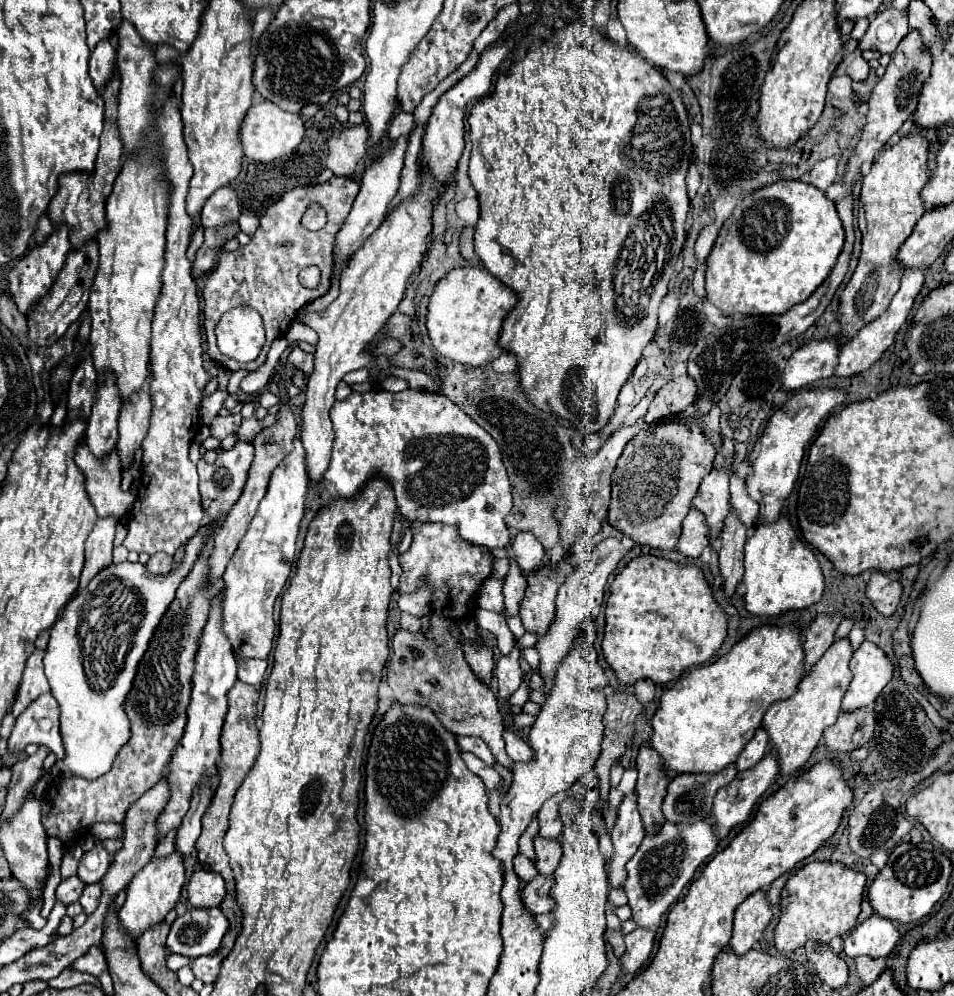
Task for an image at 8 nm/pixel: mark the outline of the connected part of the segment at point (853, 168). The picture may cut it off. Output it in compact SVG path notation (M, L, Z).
M911 30L897 46L897 50L891 54L891 62L887 66L885 76L879 80L879 84L875 86L875 90L869 96L869 112L867 112L867 124L861 132L861 142L857 144L849 164L847 164L847 174L845 174L845 182L853 182L855 176L859 174L861 166L865 162L871 162L875 158L875 154L885 146L885 142L901 128L901 124L911 118L911 114L917 110L917 100L919 100L919 92L923 90L923 82L927 82L927 78L931 76L931 62L933 62L933 54L931 50L925 46L921 32L919 30Z

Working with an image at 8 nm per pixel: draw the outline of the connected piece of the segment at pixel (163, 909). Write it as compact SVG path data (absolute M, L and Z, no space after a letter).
M173 852L169 858L153 858L143 870L135 874L131 884L127 886L127 900L123 908L119 910L119 924L125 928L125 934L131 938L131 942L137 942L139 936L143 936L145 930L165 920L167 912L175 908L175 904L181 898L181 890L185 886L185 868L181 854Z

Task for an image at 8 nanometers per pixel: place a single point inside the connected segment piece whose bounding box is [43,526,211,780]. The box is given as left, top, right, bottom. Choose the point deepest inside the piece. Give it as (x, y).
(96, 643)

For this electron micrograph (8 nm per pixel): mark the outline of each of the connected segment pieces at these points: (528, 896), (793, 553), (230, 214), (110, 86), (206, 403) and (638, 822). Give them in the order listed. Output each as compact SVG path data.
M537 874L535 880L531 880L525 890L523 890L523 904L527 908L527 912L531 914L543 914L549 910L549 888L553 886L553 878L551 876L543 876Z
M787 514L779 518L779 522L771 522L771 526L755 526L753 536L745 544L745 576L743 584L747 588L745 592L745 604L747 610L755 616L779 616L785 610L799 610L809 608L815 602L819 602L823 594L823 572L821 566L813 554L813 550L797 536L797 530L793 528Z
M231 186L219 188L213 192L201 212L201 224L205 228L219 228L235 222L239 218L239 202L237 194Z
M113 78L107 82L105 90L103 90L103 100L105 100L105 126L103 126L103 134L101 134L101 148L97 154L97 162L95 162L95 172L93 174L79 174L79 172L71 172L71 174L63 174L59 176L59 192L53 198L53 202L49 204L47 216L53 224L53 228L57 230L59 226L67 226L69 228L69 242L73 244L73 248L81 248L83 244L87 244L89 240L93 240L99 230L107 228L105 222L105 200L111 194L113 182L121 170L123 164L123 144L119 140L119 132L117 132L117 92L119 92L119 78Z
M215 390L213 394L205 396L200 408L200 419L203 425L210 426L213 419L219 414L221 404L225 402L227 396L229 396L229 390Z
M633 792L633 794L625 796L625 800L621 802L619 818L617 818L615 828L611 832L611 840L613 840L613 846L615 846L615 854L613 854L613 860L609 864L609 868L611 868L611 872L609 872L611 886L621 886L623 880L627 878L625 864L637 852L637 848L641 846L643 836L645 836L643 820L639 818L635 792Z

